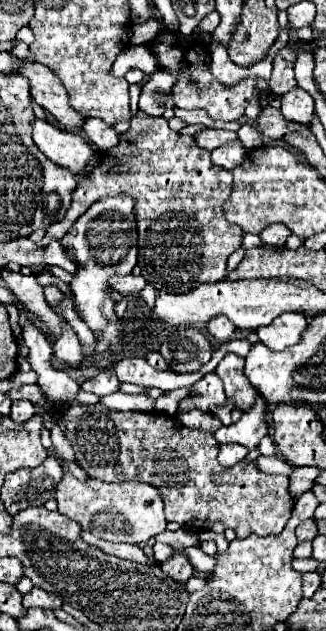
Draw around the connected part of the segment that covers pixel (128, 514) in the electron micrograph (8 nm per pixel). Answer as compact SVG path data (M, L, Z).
M64 473L56 487L58 511L70 519L76 519L84 531L92 535L114 541L114 543L146 543L166 529L166 517L162 509L162 497L154 485L124 481L124 483L104 483L100 479L88 477L86 481L76 479L72 473Z

